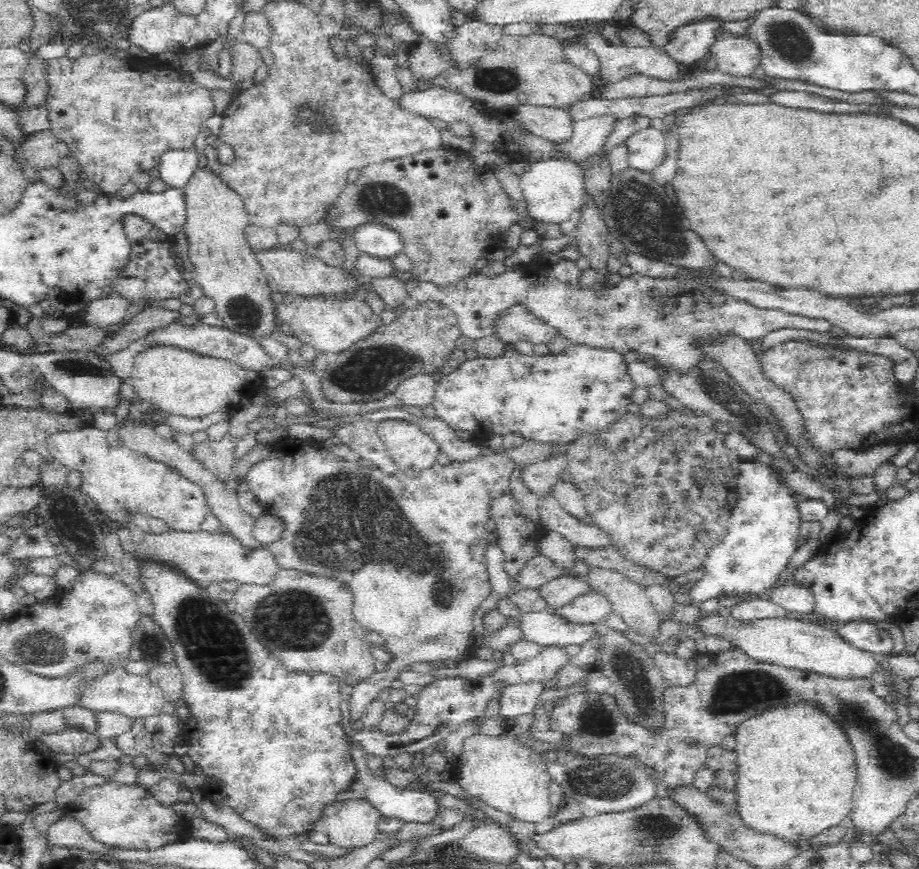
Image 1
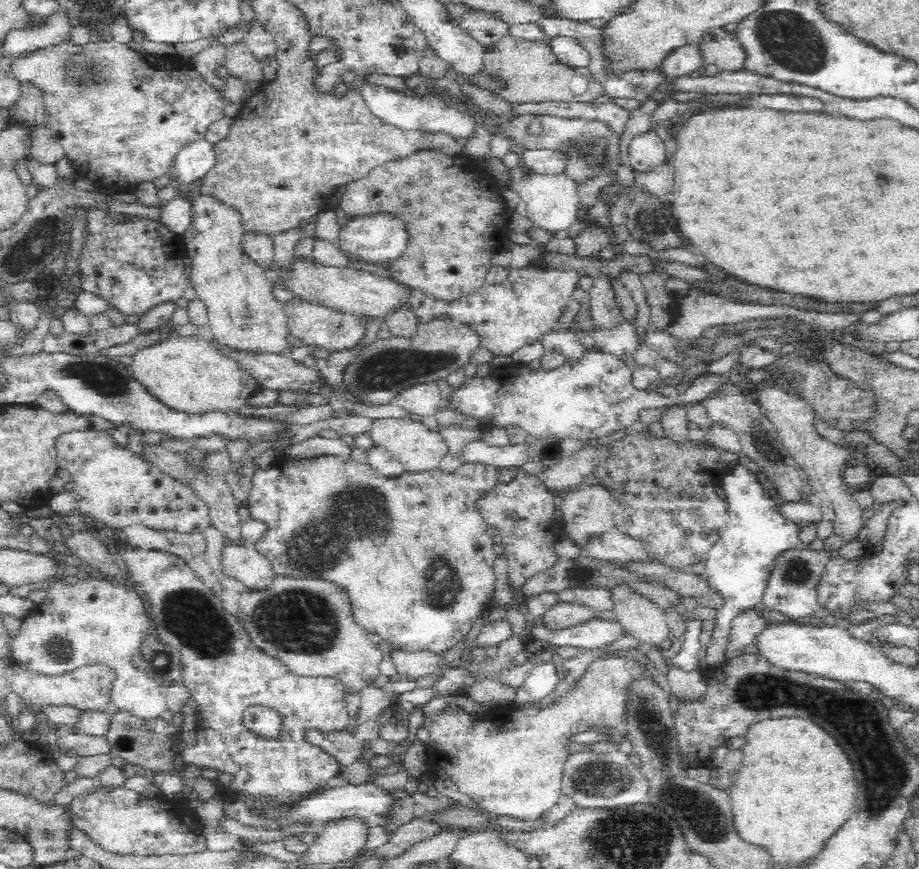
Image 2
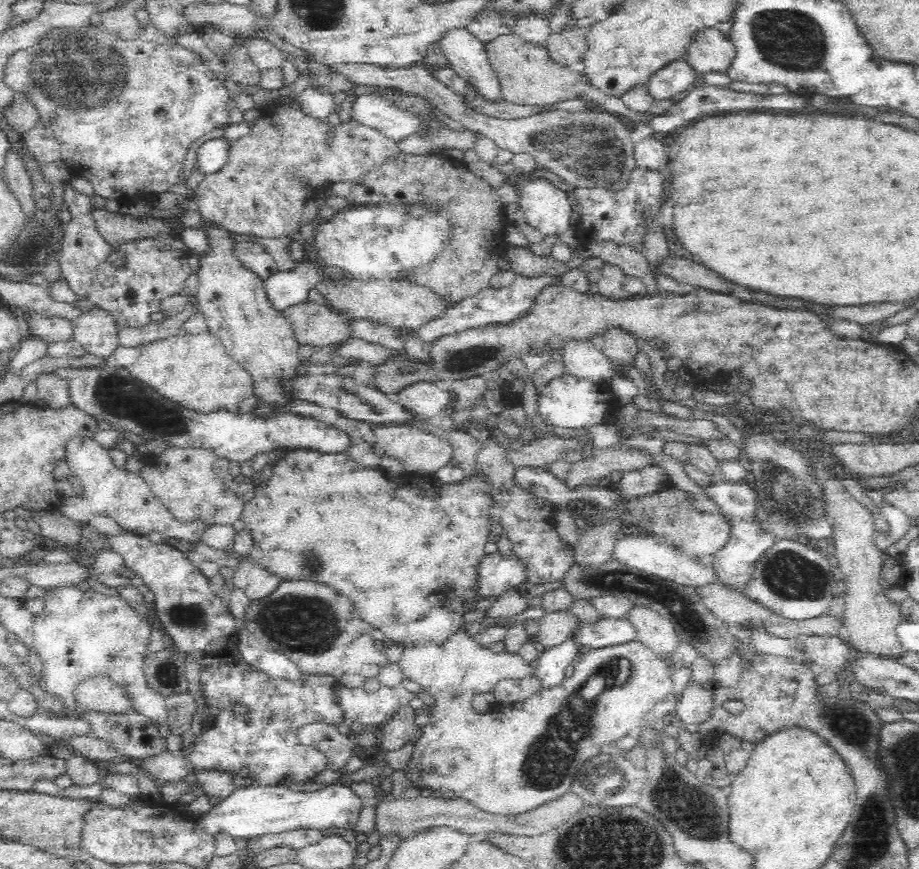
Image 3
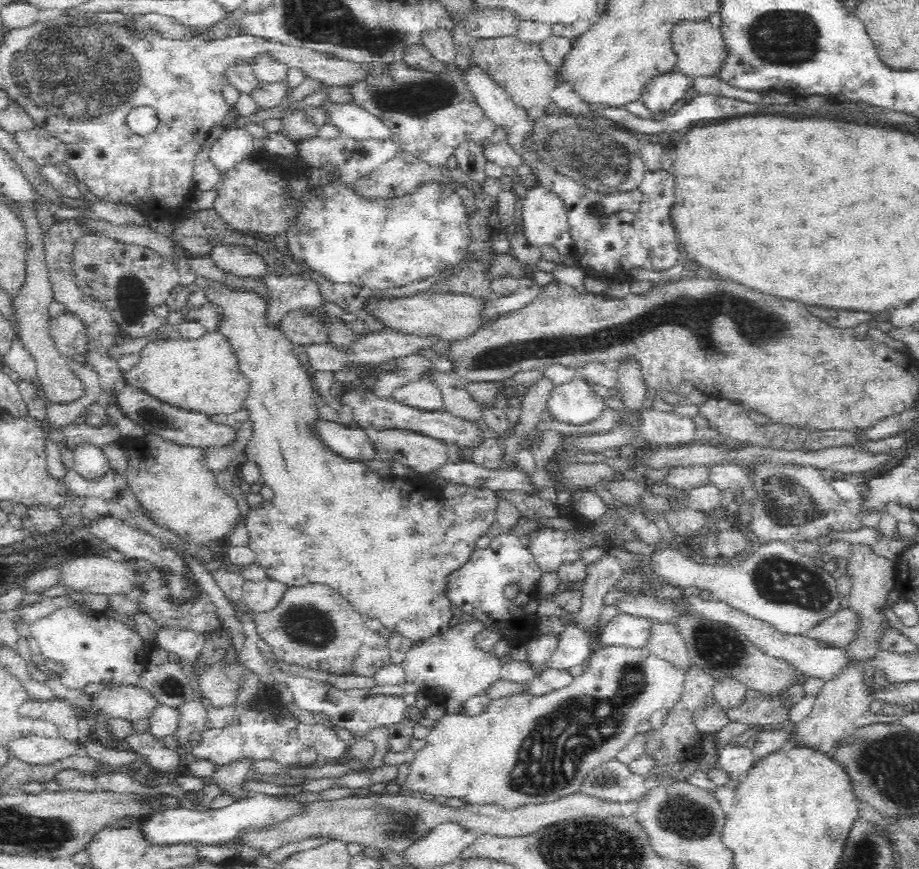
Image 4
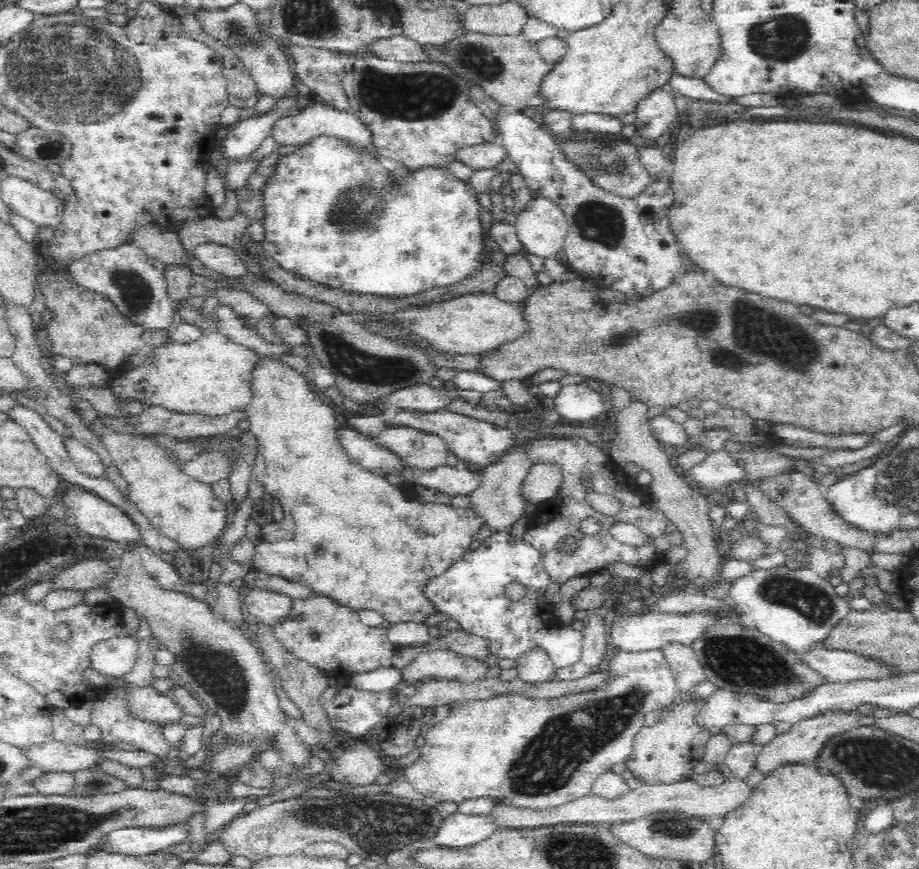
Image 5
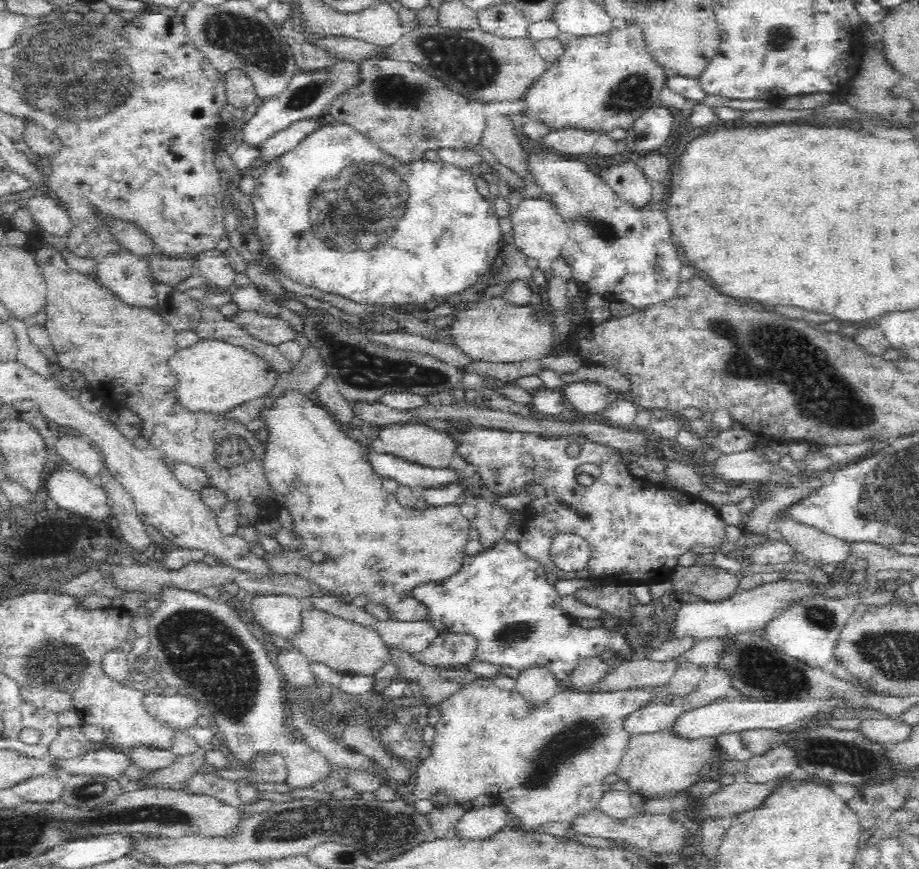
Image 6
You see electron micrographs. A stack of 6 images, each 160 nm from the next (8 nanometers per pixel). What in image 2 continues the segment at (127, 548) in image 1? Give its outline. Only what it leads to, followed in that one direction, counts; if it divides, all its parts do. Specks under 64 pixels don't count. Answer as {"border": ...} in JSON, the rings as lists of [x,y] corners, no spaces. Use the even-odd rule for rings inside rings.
{"border":[[[224,545],[220,552],[220,564],[224,576],[240,580],[249,589],[268,588],[277,575],[270,559],[253,546]]]}

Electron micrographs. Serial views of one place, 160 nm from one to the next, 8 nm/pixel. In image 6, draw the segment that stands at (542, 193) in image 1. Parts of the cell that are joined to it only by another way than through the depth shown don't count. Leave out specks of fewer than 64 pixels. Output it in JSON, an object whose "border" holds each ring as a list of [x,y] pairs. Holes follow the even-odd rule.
{"border":[[[547,197],[524,199],[510,215],[510,219],[514,230],[514,244],[528,261],[546,266],[561,256],[563,247],[569,240],[569,230],[564,219]]]}

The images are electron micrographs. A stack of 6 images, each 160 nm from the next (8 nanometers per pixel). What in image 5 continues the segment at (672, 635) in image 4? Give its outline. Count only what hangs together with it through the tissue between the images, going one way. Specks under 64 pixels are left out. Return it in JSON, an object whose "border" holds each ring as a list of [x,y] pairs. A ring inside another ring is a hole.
{"border":[[[671,642],[663,644],[659,649],[676,677],[678,692],[684,693],[694,689],[707,679],[691,646]]]}

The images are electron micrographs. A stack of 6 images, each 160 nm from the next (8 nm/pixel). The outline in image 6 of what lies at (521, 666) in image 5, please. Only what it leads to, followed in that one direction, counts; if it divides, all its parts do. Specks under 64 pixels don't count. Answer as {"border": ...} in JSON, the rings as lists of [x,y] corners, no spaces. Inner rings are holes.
{"border":[[[530,665],[518,670],[518,678],[515,680],[515,689],[524,699],[534,701],[535,704],[544,704],[559,690],[560,682],[552,669],[544,665]]]}

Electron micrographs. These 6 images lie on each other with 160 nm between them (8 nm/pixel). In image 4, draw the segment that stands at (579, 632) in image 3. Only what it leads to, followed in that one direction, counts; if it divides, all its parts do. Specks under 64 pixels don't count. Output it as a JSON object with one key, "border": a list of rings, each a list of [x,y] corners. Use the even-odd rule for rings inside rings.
{"border":[[[618,613],[596,632],[596,643],[602,647],[625,646],[630,648],[646,647],[652,620],[630,614]]]}

